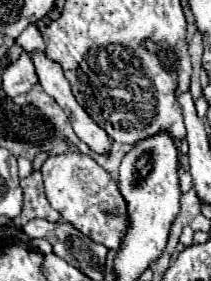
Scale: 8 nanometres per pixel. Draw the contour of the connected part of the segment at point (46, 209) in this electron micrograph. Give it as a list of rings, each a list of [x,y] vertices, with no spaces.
[[[32,172],[28,178],[22,178],[20,186],[24,190],[24,210],[20,214],[20,224],[26,224],[32,218],[44,218],[50,222],[60,220],[60,214],[46,200],[40,172]]]

